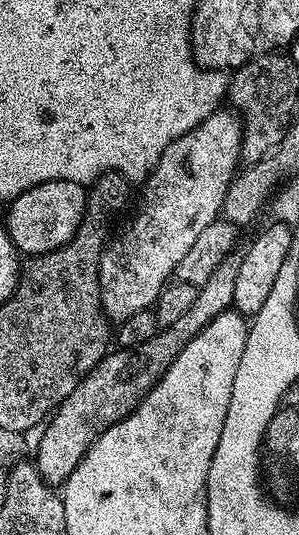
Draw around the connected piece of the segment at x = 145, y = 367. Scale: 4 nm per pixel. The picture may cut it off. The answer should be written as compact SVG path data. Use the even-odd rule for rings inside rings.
M243 253L228 254L226 260L222 260L222 264L214 268L210 280L206 280L206 284L197 289L194 304L190 312L182 316L182 320L174 320L174 324L163 327L156 337L143 342L141 346L116 348L105 354L103 360L78 384L78 388L74 388L74 392L70 392L70 396L62 400L60 407L47 419L43 427L44 435L41 436L34 455L38 472L49 486L63 487L101 432L122 421L152 391L187 342L195 334L202 332L202 328L210 324L210 320L232 306L234 284L242 269L243 259Z

